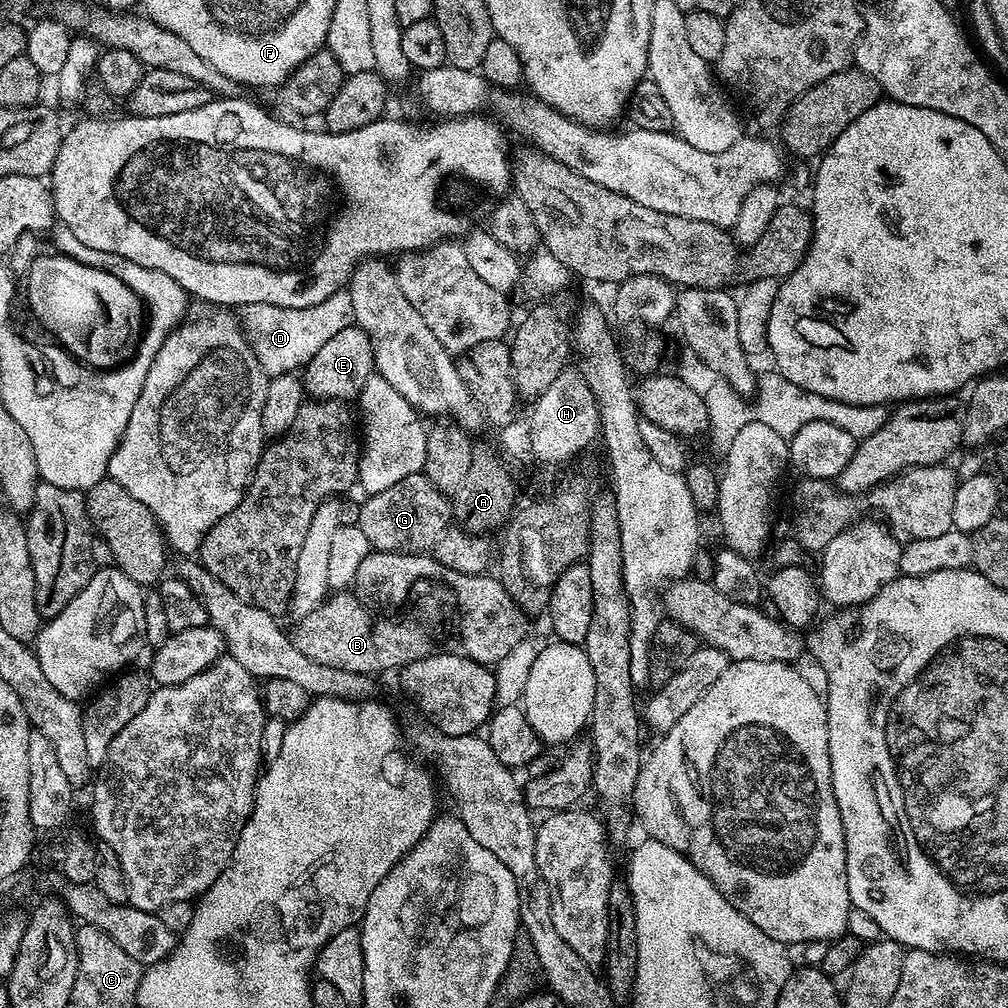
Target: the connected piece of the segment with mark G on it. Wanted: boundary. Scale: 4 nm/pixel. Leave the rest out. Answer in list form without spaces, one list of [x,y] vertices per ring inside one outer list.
[[[423,472],[410,474],[410,478],[402,478],[402,482],[391,490],[382,490],[378,494],[368,496],[360,508],[358,526],[362,534],[366,534],[369,545],[378,552],[415,552],[427,553],[436,545],[440,535],[453,523],[454,515],[449,497],[438,490]]]

